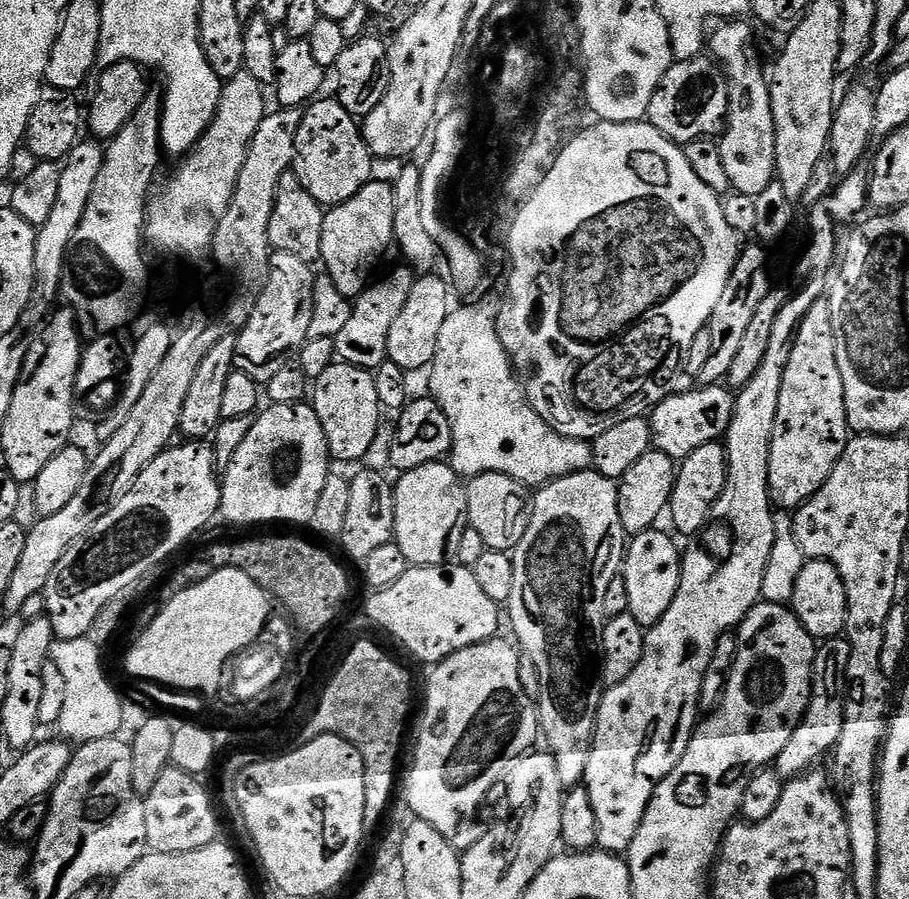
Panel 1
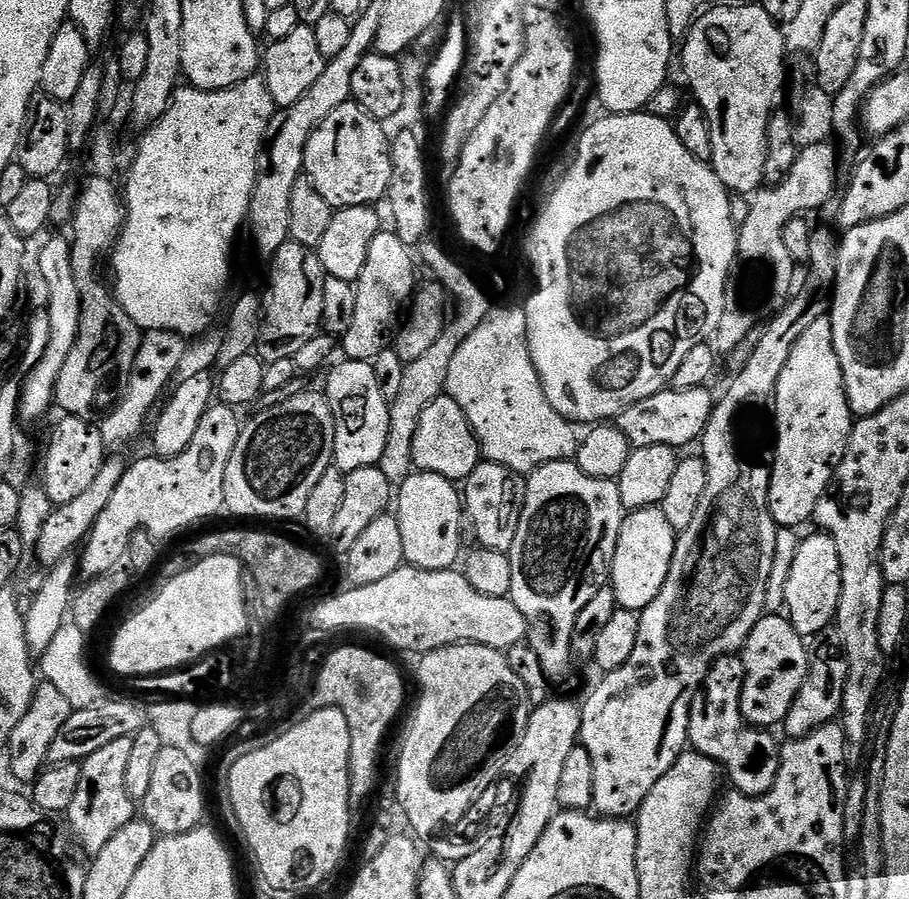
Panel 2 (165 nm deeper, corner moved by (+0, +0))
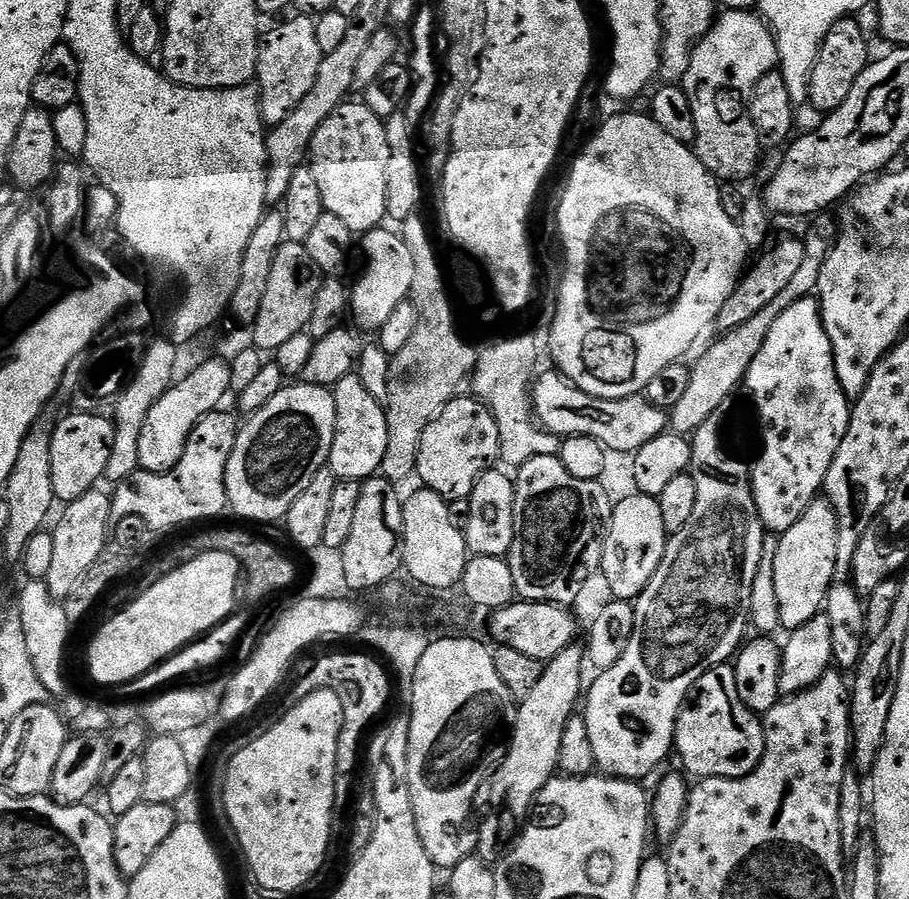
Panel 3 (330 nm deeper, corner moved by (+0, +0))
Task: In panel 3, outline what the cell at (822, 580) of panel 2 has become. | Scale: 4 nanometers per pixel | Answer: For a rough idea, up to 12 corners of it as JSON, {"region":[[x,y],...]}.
{"region":[[817,498],[775,541],[781,629],[821,615],[838,522]]}

